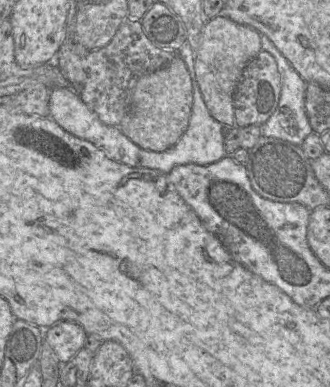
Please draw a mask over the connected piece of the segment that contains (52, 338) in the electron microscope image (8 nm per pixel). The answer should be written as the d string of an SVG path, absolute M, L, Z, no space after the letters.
M61 321L44 330L44 341L51 346L61 364L66 364L84 347L86 337L84 329L72 321Z

